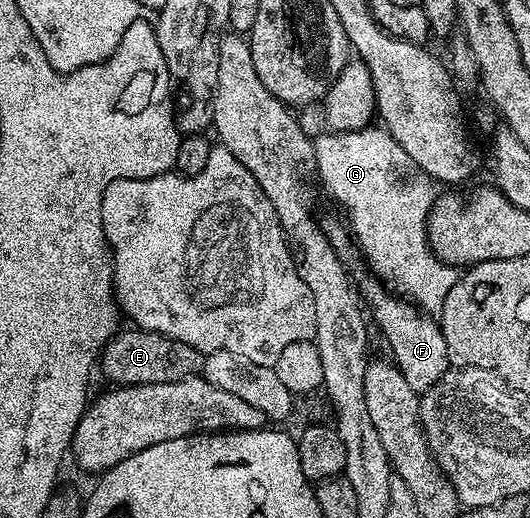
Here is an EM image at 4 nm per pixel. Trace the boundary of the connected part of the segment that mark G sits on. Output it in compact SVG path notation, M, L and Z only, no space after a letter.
M370 124L361 130L324 133L313 142L314 165L319 166L319 178L328 196L347 210L346 225L354 245L357 250L359 246L372 270L368 271L380 283L396 286L400 295L408 294L403 296L428 315L438 315L449 288L453 288L461 274L456 267L446 266L427 242L427 217L435 205L436 183L427 176L403 182L409 161L386 128Z

